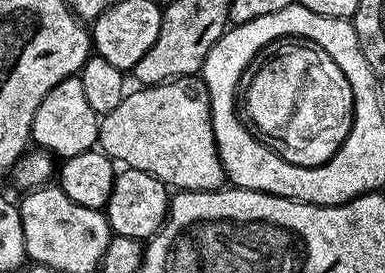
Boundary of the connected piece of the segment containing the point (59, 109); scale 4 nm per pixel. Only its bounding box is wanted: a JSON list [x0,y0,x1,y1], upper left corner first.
[31,76,99,159]

